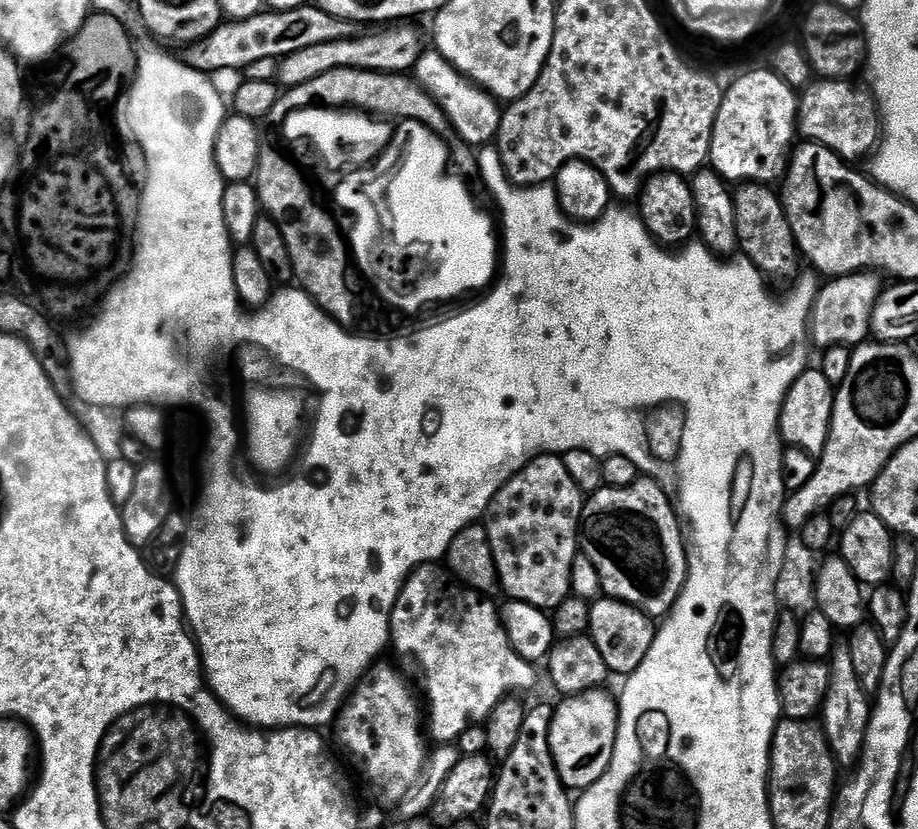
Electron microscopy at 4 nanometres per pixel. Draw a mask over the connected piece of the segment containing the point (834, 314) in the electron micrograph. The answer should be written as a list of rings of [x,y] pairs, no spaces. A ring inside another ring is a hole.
[[[855,272],[853,276],[829,279],[824,289],[815,293],[810,317],[810,340],[820,350],[840,345],[855,346],[869,339],[872,310],[882,291],[881,277],[871,272]]]

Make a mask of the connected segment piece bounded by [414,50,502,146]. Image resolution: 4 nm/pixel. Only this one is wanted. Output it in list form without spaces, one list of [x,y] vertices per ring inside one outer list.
[[[421,51],[416,59],[414,79],[444,111],[456,133],[465,143],[471,146],[484,146],[495,141],[502,115],[501,105],[483,88],[473,84],[464,73],[459,72],[441,52]]]

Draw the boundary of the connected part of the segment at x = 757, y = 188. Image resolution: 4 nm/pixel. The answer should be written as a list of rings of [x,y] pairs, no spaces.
[[[751,182],[741,183],[735,189],[734,199],[736,205],[734,206],[734,218],[738,222],[739,251],[751,262],[753,269],[761,272],[769,281],[792,279],[792,281],[795,281],[797,279],[795,276],[800,272],[800,264],[802,265],[800,249],[796,246],[794,230],[790,230],[790,222],[786,218],[783,199],[777,193],[775,196],[771,192],[772,190],[769,185]]]

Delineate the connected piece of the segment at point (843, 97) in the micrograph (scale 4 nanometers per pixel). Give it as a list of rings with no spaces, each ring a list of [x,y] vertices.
[[[819,79],[806,86],[801,93],[797,107],[797,127],[799,133],[807,141],[826,145],[834,150],[840,157],[849,162],[865,158],[877,147],[882,134],[882,120],[879,108],[876,105],[875,95],[871,89],[860,87],[852,80],[826,80]]]

